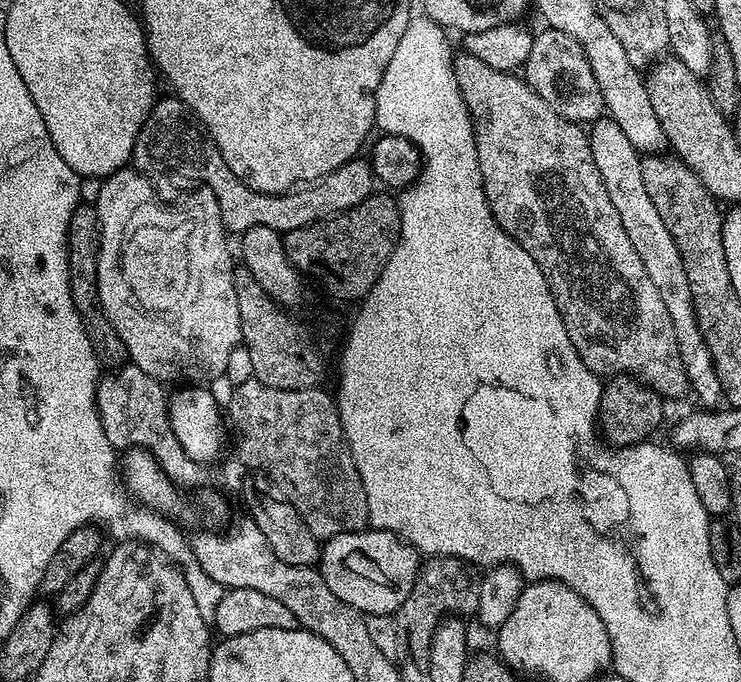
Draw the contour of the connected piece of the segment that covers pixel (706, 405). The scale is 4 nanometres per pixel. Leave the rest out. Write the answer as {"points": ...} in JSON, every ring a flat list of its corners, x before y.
{"points":[[601,118,591,125,588,141,594,154,594,166,598,166,598,174,602,174,602,186,606,186,606,194,618,211,622,226,625,227,634,250,642,260,642,266,646,268,646,274,650,276,650,282,657,287,662,302,665,303,666,312,670,315,689,389,692,394,696,394,703,409,717,409,723,401,721,383,714,370,710,348,698,326,689,278,677,243,671,237,670,230,666,229,665,222,654,207,653,199,646,191,642,179,642,153,636,149,634,142,630,142,630,138,626,138,622,126,618,126,618,122,610,118]]}

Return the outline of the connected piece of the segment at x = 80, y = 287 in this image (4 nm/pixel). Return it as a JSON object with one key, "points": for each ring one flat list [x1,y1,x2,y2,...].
{"points":[[81,203,74,210,68,227,68,273,70,274,70,294,78,314,82,318,82,326,86,330,86,338,90,338,90,346,94,346,94,354,105,369,123,368,129,363,126,342,118,338,118,330,106,318,100,307,100,295,96,285,98,274,98,250,100,249,100,223,95,207,91,203]]}

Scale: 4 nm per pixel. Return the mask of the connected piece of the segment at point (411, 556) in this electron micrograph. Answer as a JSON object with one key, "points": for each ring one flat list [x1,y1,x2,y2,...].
{"points":[[373,527,331,536,328,540,323,541,318,561,320,577,326,582,326,586,330,586,331,592,339,600,346,602,346,606,350,606,354,611,368,618,373,618,372,616,391,617,395,614,402,606,402,602,406,602,410,590,414,590,414,582,418,578,421,567,421,553,416,551,413,544,401,540,393,532,385,532,383,528]]}

